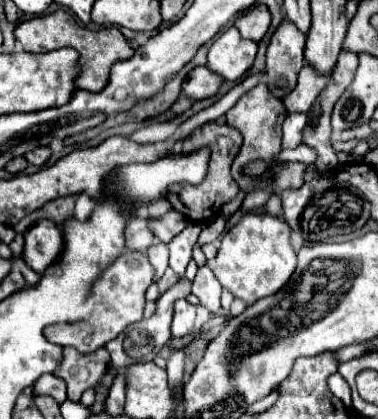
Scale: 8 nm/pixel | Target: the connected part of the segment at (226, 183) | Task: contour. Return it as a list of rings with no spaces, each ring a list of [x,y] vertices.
[[[205,123],[201,127],[197,127],[189,137],[183,139],[181,152],[190,153],[201,147],[209,147],[211,149],[211,157],[209,157],[209,169],[205,179],[199,185],[191,185],[191,183],[173,183],[167,189],[167,201],[171,203],[171,207],[179,213],[183,213],[185,217],[189,217],[189,221],[209,221],[215,215],[221,213],[221,207],[235,199],[235,195],[239,193],[239,185],[237,181],[231,177],[231,163],[237,155],[237,151],[241,149],[241,133],[233,127],[229,127],[227,123]]]

